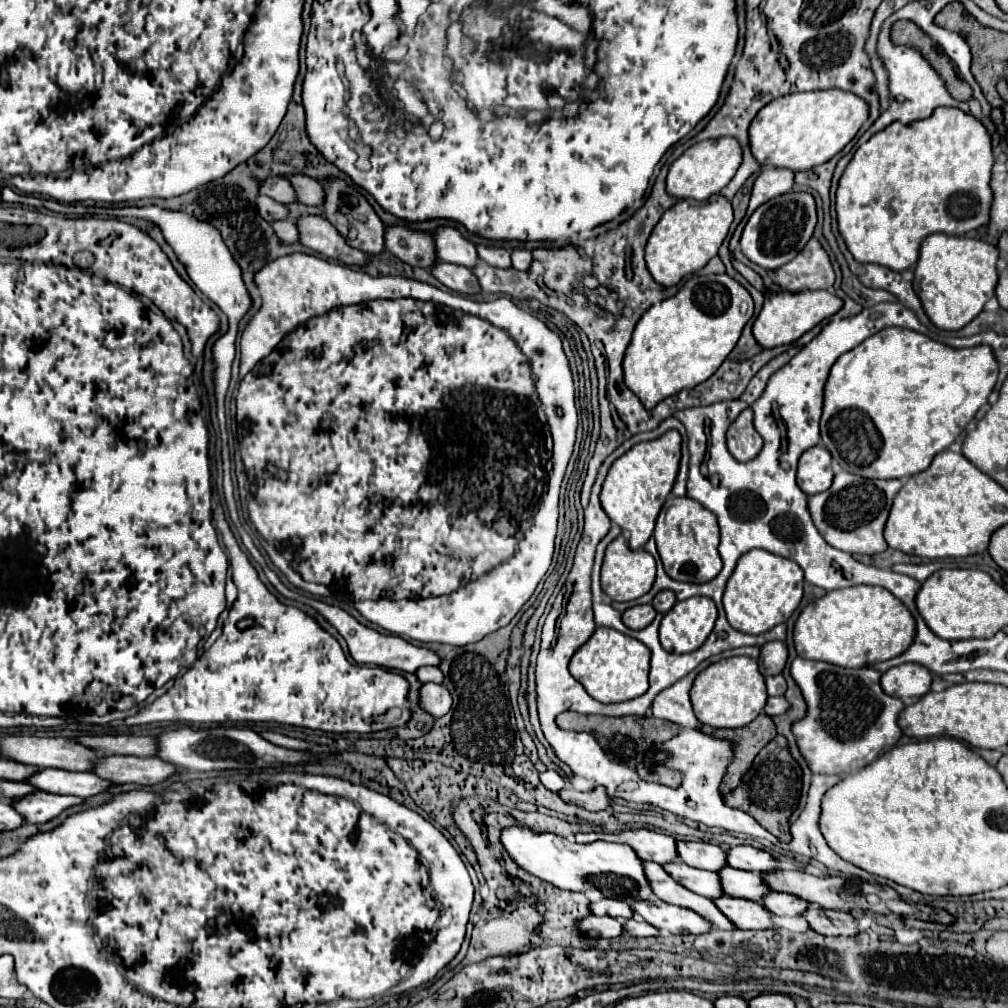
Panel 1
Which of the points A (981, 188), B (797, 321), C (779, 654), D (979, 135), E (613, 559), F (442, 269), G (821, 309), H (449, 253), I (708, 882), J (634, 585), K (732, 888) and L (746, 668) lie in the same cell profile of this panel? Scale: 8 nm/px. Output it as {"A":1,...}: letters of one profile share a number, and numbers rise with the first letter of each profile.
{"A":1,"B":2,"C":3,"D":1,"E":4,"F":5,"G":2,"H":6,"I":7,"J":4,"K":8,"L":9}

